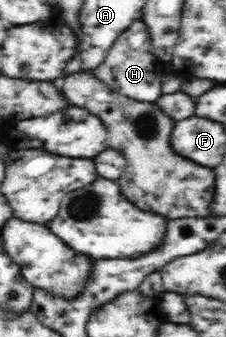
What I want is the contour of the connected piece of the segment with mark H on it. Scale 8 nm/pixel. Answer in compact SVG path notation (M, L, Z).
M142 19L133 21L131 26L118 36L114 45L108 49L106 59L100 67L92 70L86 69L84 72L96 76L98 80L107 83L108 87L114 91L136 101L152 103L162 95L160 75L164 75L164 71L160 71L160 59L156 59L148 26Z

